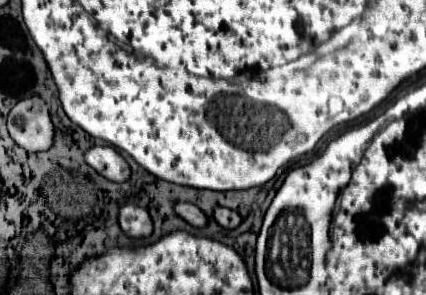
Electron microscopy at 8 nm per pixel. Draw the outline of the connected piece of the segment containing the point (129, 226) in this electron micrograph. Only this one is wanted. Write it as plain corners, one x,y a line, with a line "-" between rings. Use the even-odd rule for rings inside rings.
126,204
120,208
118,224
120,224
122,232
130,238
146,238
152,234
150,214
136,204

